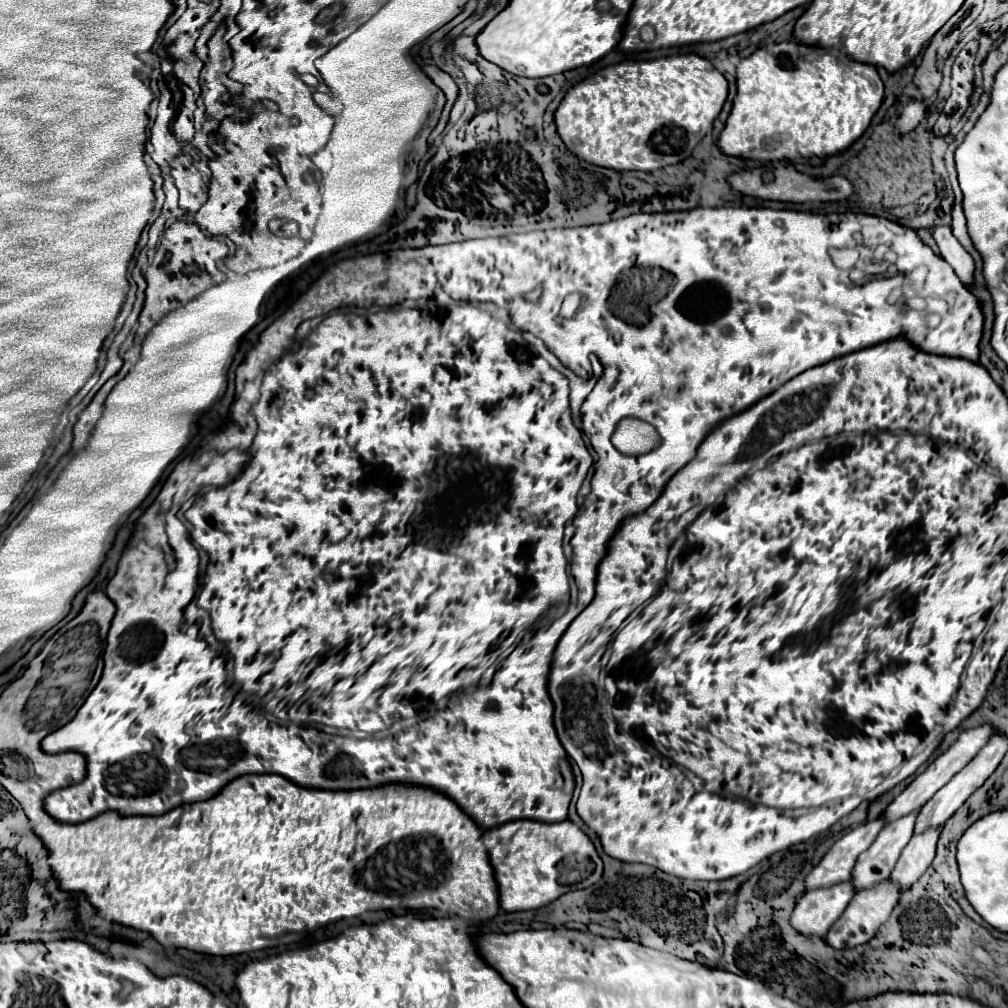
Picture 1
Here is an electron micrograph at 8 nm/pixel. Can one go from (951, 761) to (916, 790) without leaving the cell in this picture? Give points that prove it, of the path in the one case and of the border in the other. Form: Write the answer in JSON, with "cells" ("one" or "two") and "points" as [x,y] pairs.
{"cells":"one","points":[[935,775]]}

